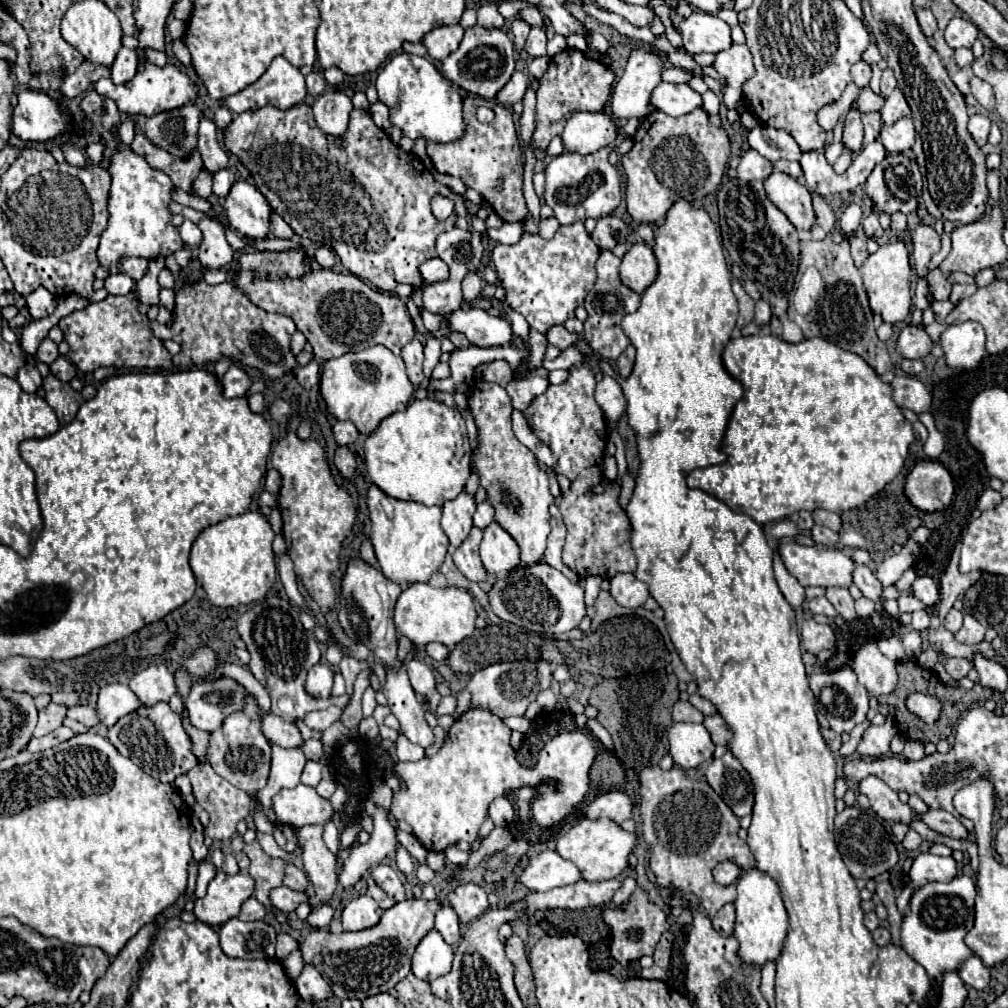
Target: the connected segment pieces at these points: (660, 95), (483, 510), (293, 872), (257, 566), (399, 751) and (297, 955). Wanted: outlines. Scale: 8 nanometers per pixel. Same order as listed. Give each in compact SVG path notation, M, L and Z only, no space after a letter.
M662 81L654 89L650 103L672 117L680 117L684 113L692 113L692 109L702 107L702 95L690 89L688 85L674 85Z
M486 501L480 503L478 509L476 509L476 513L474 513L474 525L478 529L486 529L492 521L494 521L494 509Z
M288 863L284 869L284 885L290 889L298 889L298 891L306 891L308 887L308 879L304 875L304 871L300 871L296 865Z
M246 511L242 515L228 517L216 525L210 525L196 537L192 545L192 571L196 579L202 583L212 605L240 607L264 599L276 577L276 559L272 551L272 541L274 541L274 531L270 529L268 519L262 513L254 513L254 511Z
M402 733L396 739L396 755L398 761L418 761L424 757L424 749L420 745L410 743Z
M296 949L296 951L292 951L284 961L282 961L282 967L284 967L284 971L286 971L286 975L292 979L292 981L296 981L296 977L300 975L300 969L304 967L304 959L302 959L302 951L300 949Z

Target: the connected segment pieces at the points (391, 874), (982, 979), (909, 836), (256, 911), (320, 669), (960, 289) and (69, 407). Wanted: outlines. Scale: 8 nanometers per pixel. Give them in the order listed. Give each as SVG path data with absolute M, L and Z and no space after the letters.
M382 863L382 865L372 869L372 877L374 877L376 885L382 887L390 897L394 897L396 901L404 899L404 885L402 885L400 875L398 875L396 869L392 869L390 865Z
M970 957L970 959L962 961L958 975L968 987L974 987L974 989L984 989L990 981L990 971L982 965L982 961L978 957Z
M910 829L910 831L906 833L904 841L902 841L904 849L908 849L908 851L918 851L920 843L922 843L922 837L920 837L920 833L918 833L918 831L914 831L914 829Z
M254 897L244 901L242 911L238 915L238 919L242 919L242 921L262 921L264 917L266 917L266 907L260 905Z
M318 663L308 671L306 691L316 699L328 699L332 691L332 679L334 679L332 667L326 663Z
M954 283L952 285L952 295L950 295L950 301L952 303L958 303L960 299L964 297L970 297L974 291L974 287L968 287L968 285L960 285L960 283Z
M52 373L44 379L42 387L46 391L44 399L56 411L60 425L64 427L64 425L72 423L72 419L76 417L80 405L84 403L84 397L78 391L74 391L70 387L70 383L64 383L64 381L52 377Z

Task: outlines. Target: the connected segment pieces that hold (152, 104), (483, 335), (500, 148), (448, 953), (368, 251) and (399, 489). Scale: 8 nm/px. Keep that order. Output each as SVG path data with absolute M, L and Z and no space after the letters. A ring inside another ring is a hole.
M148 63L142 73L138 73L132 81L124 85L114 85L110 77L102 77L96 85L94 91L110 97L116 101L118 109L128 115L156 115L162 111L170 111L176 107L182 107L186 103L192 103L196 99L196 85L174 65L166 65L164 69L156 67L154 63Z
M470 309L448 313L446 317L450 331L462 331L472 345L490 347L512 341L512 327L504 317L492 317L484 309Z
M466 97L464 119L468 123L468 129L462 139L448 145L426 145L426 151L436 171L460 177L466 183L466 187L478 191L504 221L524 221L528 217L528 209L522 195L524 165L510 109L506 109L500 103L486 101L482 97ZM482 105L490 107L496 113L492 123L480 123L476 119L476 109Z
M432 929L416 947L412 955L412 973L418 979L432 981L450 971L454 959L454 949L440 937L436 929Z
M298 103L288 111L276 109L272 105L256 111L244 111L236 115L232 123L224 129L224 147L232 155L236 155L240 163L250 171L252 179L256 181L254 185L270 201L272 209L288 221L288 225L298 237L332 247L350 273L380 291L392 291L398 283L408 283L412 287L422 285L424 279L418 273L418 265L436 255L436 237L446 231L458 215L458 211L454 211L448 221L438 221L430 211L430 201L434 195L440 193L444 197L450 197L456 209L460 205L464 209L464 197L440 185L418 157L414 157L412 153L404 153L400 147L396 147L388 139L388 135L374 125L368 111L352 111L350 127L344 135L342 145L344 147L338 149L336 139L324 135L316 127L312 107L306 103Z
M414 399L404 411L384 419L380 427L364 443L364 463L370 481L394 499L418 501L428 507L432 505L442 507L444 501L456 499L464 491L464 485L470 477L470 455L472 447L460 411L432 399L422 399L422 401Z

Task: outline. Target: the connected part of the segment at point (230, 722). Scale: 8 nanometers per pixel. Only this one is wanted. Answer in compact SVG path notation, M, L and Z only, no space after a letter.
M246 695L244 709L238 709L236 713L230 713L224 719L224 725L210 733L210 743L208 743L208 753L206 761L212 765L212 769L230 781L234 787L254 795L258 793L266 781L268 781L268 771L270 771L270 759L272 759L272 745L262 733L262 711L258 707L256 695Z

